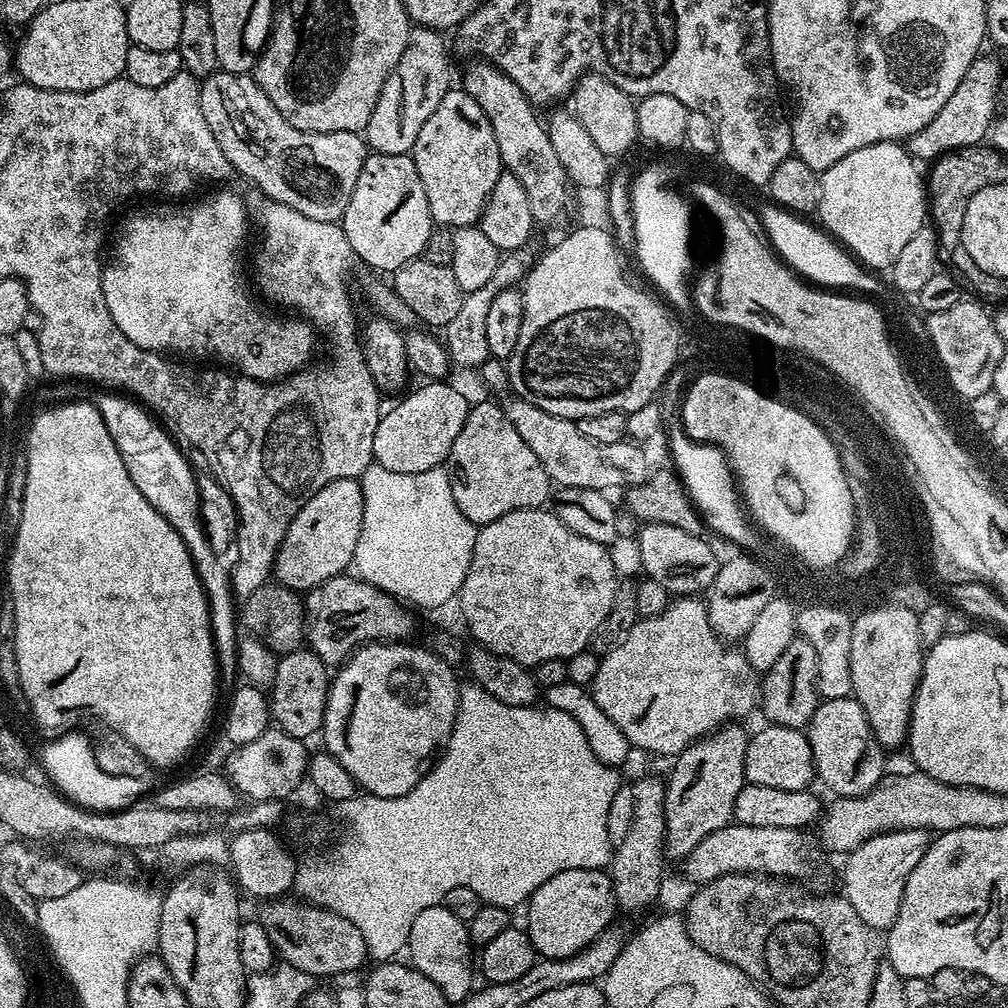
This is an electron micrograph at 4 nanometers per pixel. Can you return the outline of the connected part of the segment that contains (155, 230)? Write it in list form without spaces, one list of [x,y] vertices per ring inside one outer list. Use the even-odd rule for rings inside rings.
[[[212,192],[209,196],[204,196],[201,200],[196,200],[193,204],[188,204],[185,208],[156,208],[153,212],[144,212],[141,216],[132,216],[128,221],[125,222],[124,225],[120,228],[120,233],[116,236],[116,245],[112,248],[112,257],[107,257],[106,263],[103,265],[102,271],[100,273],[100,281],[102,282],[102,290],[104,291],[104,297],[106,298],[106,306],[110,310],[110,318],[114,318],[114,322],[118,326],[118,330],[122,330],[122,334],[126,334],[126,338],[130,338],[130,342],[134,342],[138,346],[142,346],[146,350],[150,350],[151,352],[158,352],[161,354],[175,354],[180,358],[188,358],[184,356],[197,356],[197,361],[200,362],[211,362],[216,366],[223,366],[228,370],[235,370],[241,376],[248,376],[252,380],[263,380],[265,382],[271,382],[273,380],[283,380],[285,376],[291,376],[292,373],[300,371],[301,368],[305,367],[309,363],[308,360],[312,356],[312,351],[316,348],[316,340],[318,341],[317,333],[314,331],[311,324],[308,323],[307,320],[303,318],[293,318],[291,315],[288,316],[275,316],[272,312],[267,312],[264,308],[259,308],[256,305],[257,297],[254,295],[253,289],[250,287],[250,280],[244,277],[244,239],[248,236],[248,224],[250,228],[250,208],[248,212],[248,208],[244,205],[244,200],[239,196],[236,192]]]

